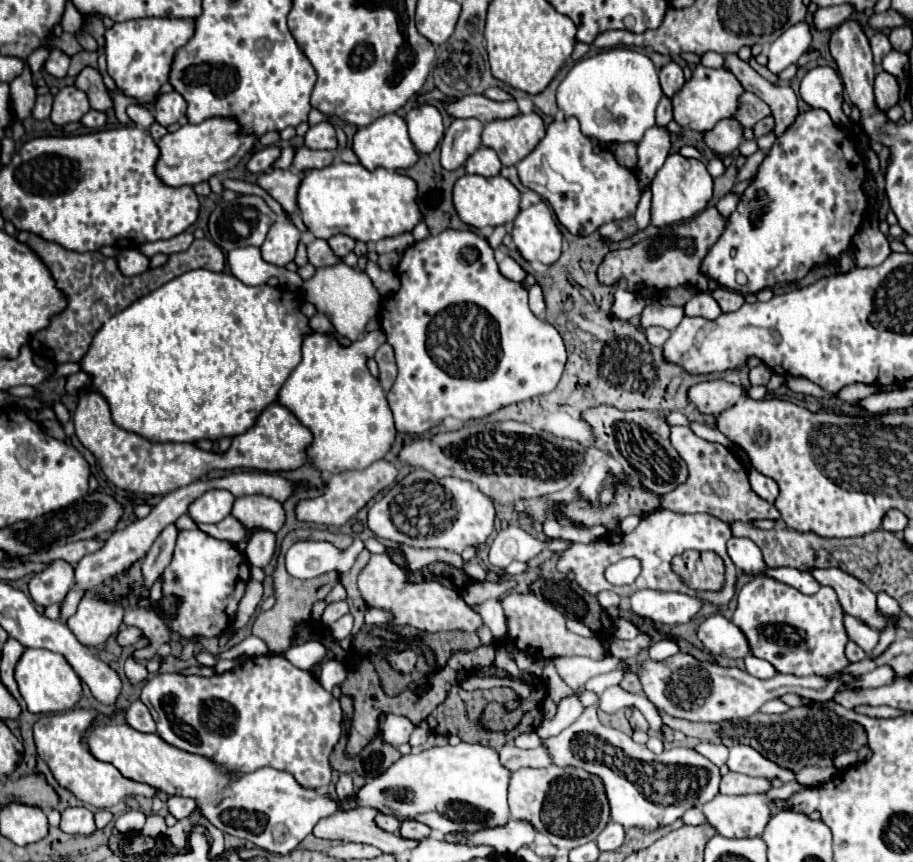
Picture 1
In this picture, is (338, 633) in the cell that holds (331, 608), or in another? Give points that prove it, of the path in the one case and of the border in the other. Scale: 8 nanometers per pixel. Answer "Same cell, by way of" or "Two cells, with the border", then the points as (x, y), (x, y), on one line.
Two cells, with the border (329, 626), (332, 626), (338, 619), (340, 619), (340, 617), (343, 617), (345, 614), (348, 614), (349, 612)

